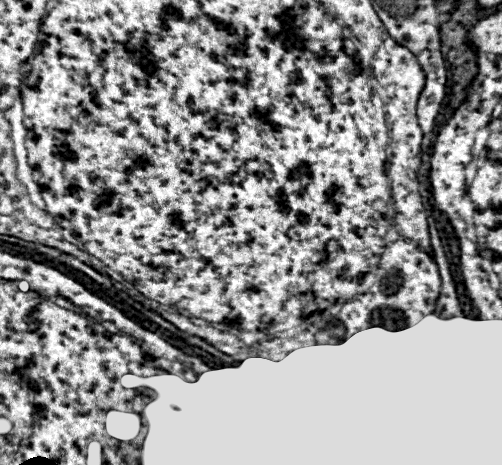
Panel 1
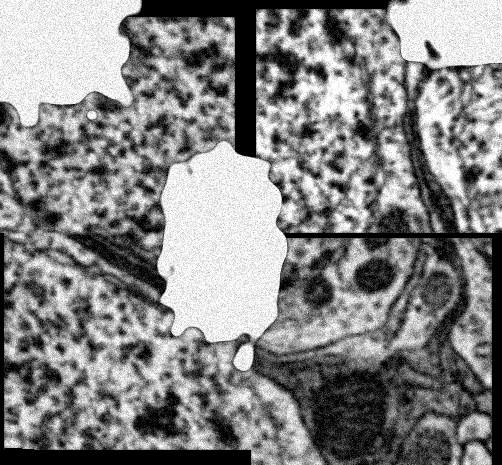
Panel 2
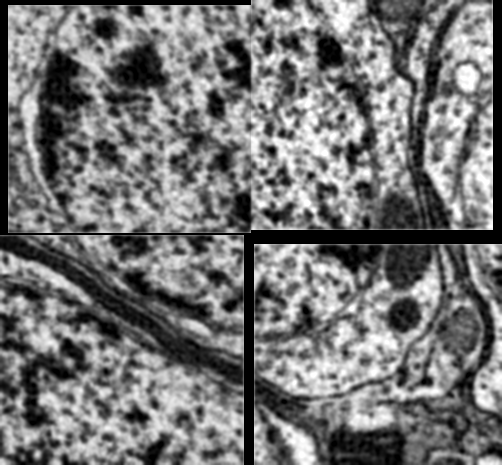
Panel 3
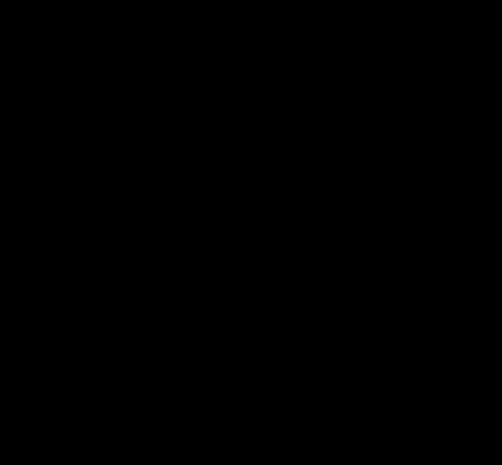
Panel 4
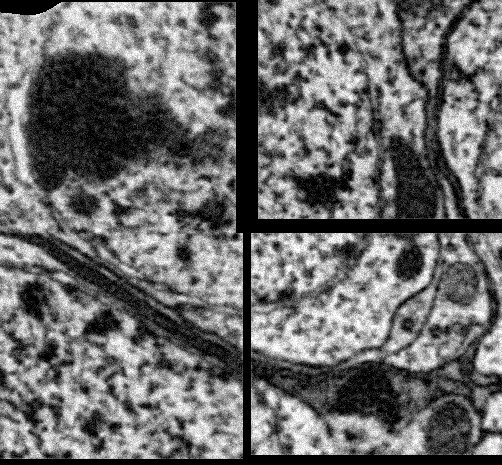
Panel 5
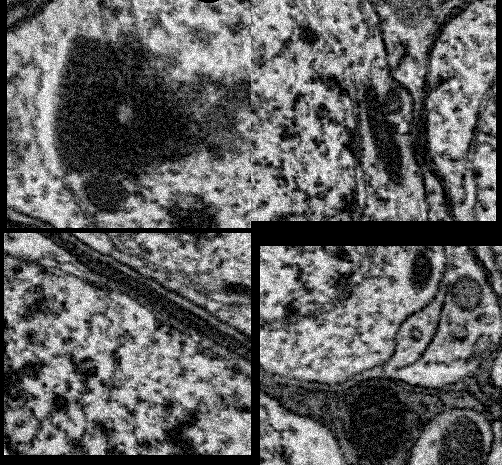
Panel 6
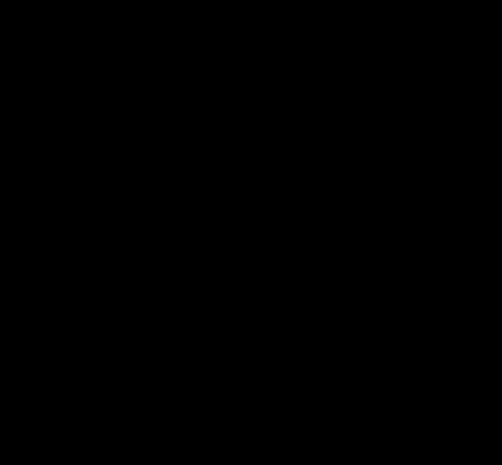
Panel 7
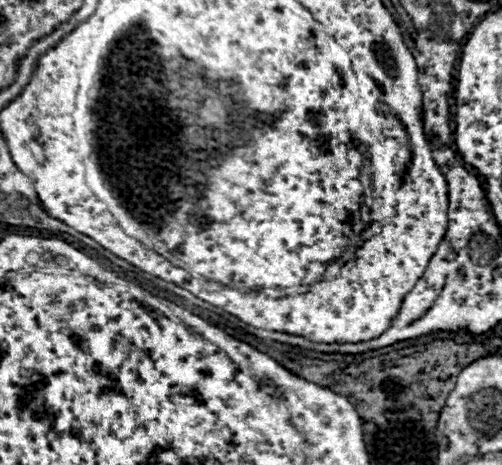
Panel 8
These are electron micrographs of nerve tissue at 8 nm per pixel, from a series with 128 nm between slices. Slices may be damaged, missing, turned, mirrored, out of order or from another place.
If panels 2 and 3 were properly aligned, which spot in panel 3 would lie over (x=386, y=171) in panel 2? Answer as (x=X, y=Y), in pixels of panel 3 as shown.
(x=386, y=203)

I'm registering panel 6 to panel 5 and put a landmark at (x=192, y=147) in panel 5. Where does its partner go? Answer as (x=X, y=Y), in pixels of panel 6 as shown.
(x=214, y=141)

